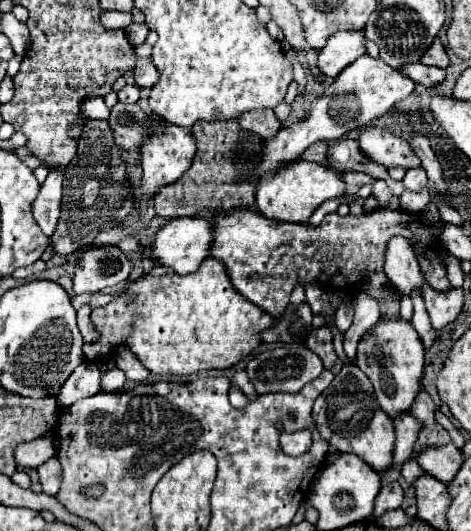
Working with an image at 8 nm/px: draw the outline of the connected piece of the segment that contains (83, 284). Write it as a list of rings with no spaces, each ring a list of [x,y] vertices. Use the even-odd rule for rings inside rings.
[[[117,246],[91,248],[81,252],[75,268],[73,292],[95,294],[107,286],[115,286],[129,278],[133,264]]]

